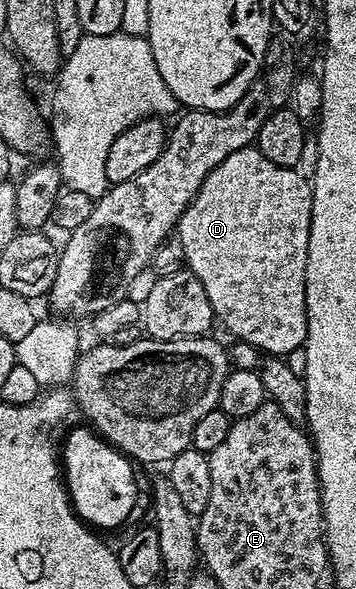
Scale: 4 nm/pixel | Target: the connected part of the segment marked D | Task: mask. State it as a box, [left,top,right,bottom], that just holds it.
[175,146,313,358]

